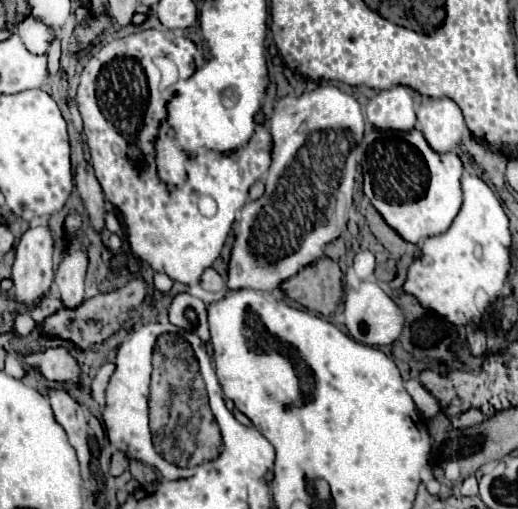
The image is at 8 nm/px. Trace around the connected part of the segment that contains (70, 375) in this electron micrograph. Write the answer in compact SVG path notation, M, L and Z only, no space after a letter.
M47 349L43 353L31 353L25 357L47 379L53 381L79 381L79 365L67 353L67 349Z

